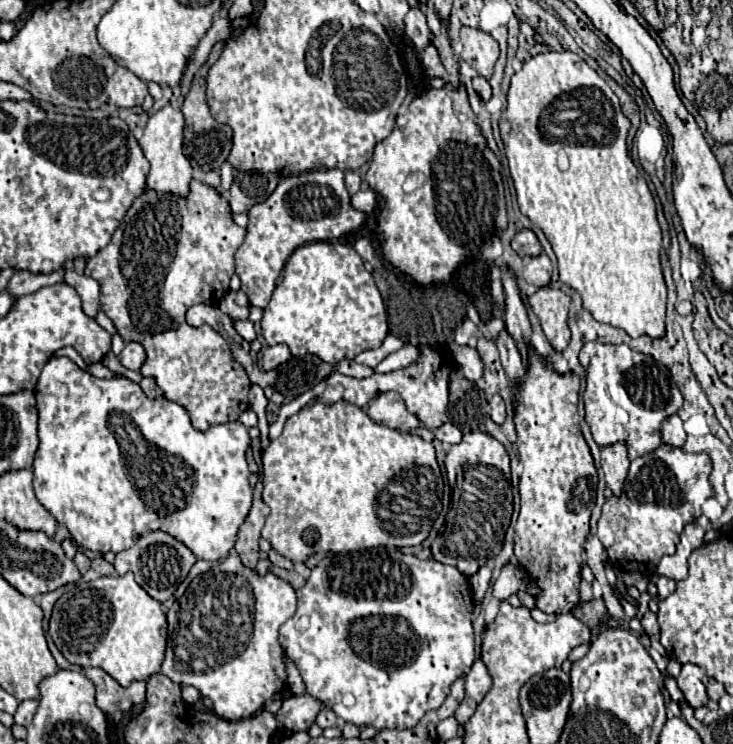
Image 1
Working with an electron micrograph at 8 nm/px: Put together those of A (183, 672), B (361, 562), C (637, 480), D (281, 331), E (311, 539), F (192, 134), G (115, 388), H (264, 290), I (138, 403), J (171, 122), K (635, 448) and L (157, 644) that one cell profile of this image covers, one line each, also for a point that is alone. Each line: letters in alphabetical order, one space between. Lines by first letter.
A
B
C
D
E
F
G I
H
J
K
L

